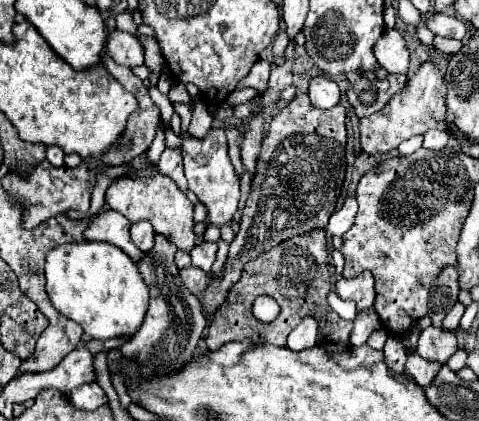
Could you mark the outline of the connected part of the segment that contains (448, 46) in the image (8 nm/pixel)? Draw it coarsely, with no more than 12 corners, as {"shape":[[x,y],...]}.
{"shape":[[434,37],[432,47],[442,53],[460,51],[460,41],[450,37]]}

